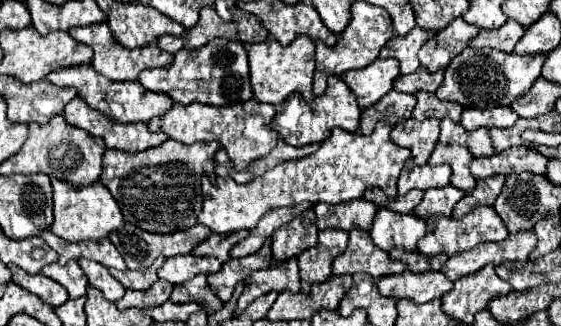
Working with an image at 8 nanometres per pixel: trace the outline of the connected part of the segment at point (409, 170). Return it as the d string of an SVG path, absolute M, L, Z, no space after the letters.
M408 159L408 163L404 165L404 171L400 173L398 179L398 195L406 195L412 189L440 189L450 185L450 167L416 167L416 163L412 163L412 159Z

